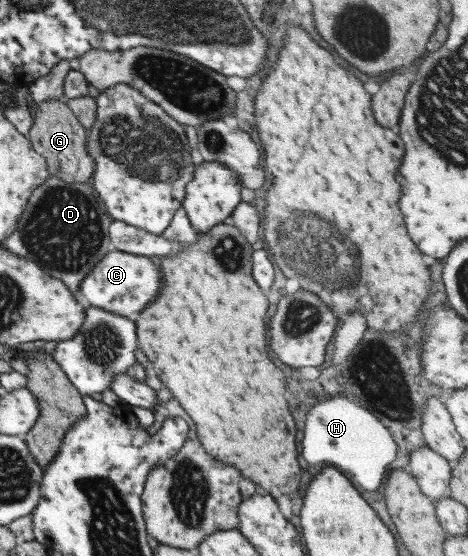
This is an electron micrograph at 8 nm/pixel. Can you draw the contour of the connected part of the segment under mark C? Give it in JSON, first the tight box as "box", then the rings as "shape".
{"box":[77,249,161,320],"shape":[[[113,249],[83,277],[77,291],[93,307],[136,320],[139,311],[157,297],[159,289],[161,289],[161,270],[153,259]]]}

